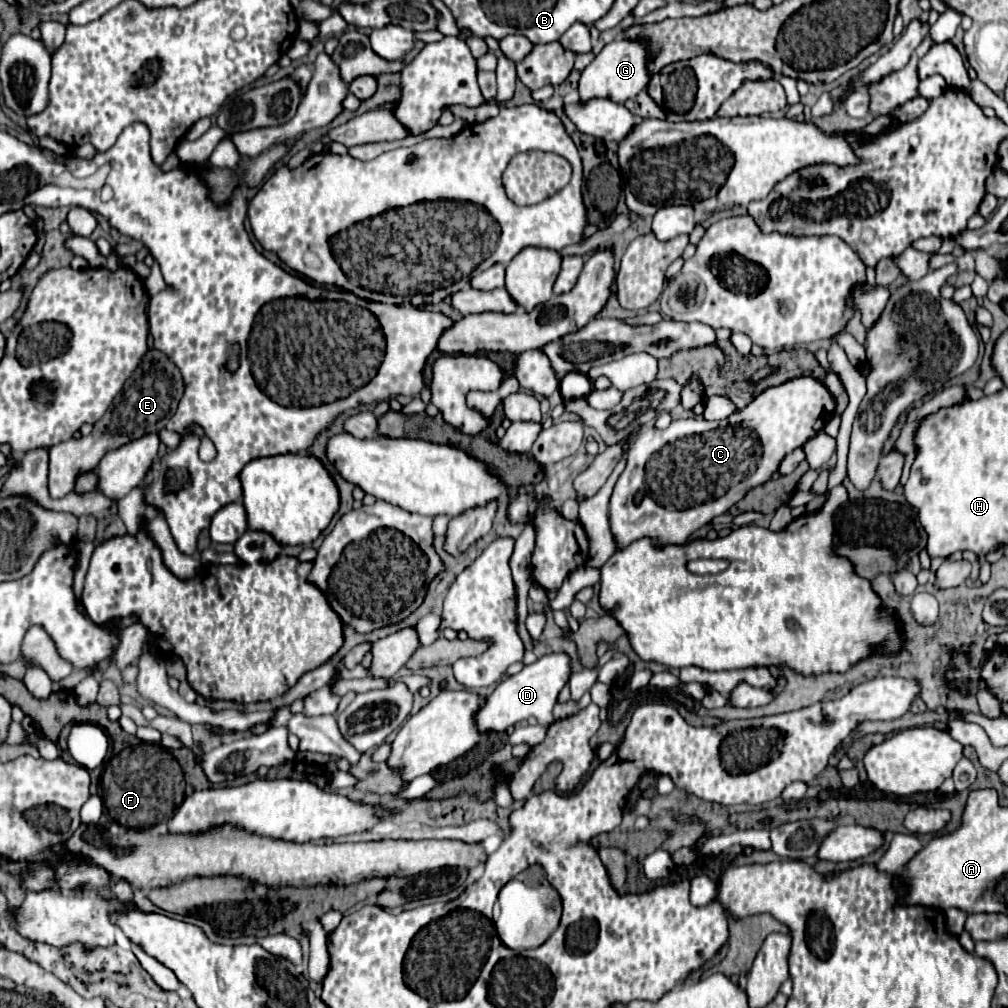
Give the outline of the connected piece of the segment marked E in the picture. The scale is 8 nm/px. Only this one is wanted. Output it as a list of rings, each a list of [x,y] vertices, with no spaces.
[[[151,348],[145,354],[141,366],[125,382],[121,394],[117,394],[109,410],[105,412],[105,416],[93,426],[93,432],[89,436],[83,436],[79,440],[71,438],[67,442],[61,442],[59,446],[49,448],[49,494],[51,498],[67,496],[75,488],[79,474],[95,470],[103,454],[107,454],[109,450],[117,450],[119,446],[127,442],[133,442],[145,434],[159,432],[161,428],[165,428],[169,418],[175,414],[181,396],[183,396],[183,378],[177,366],[163,352]]]

